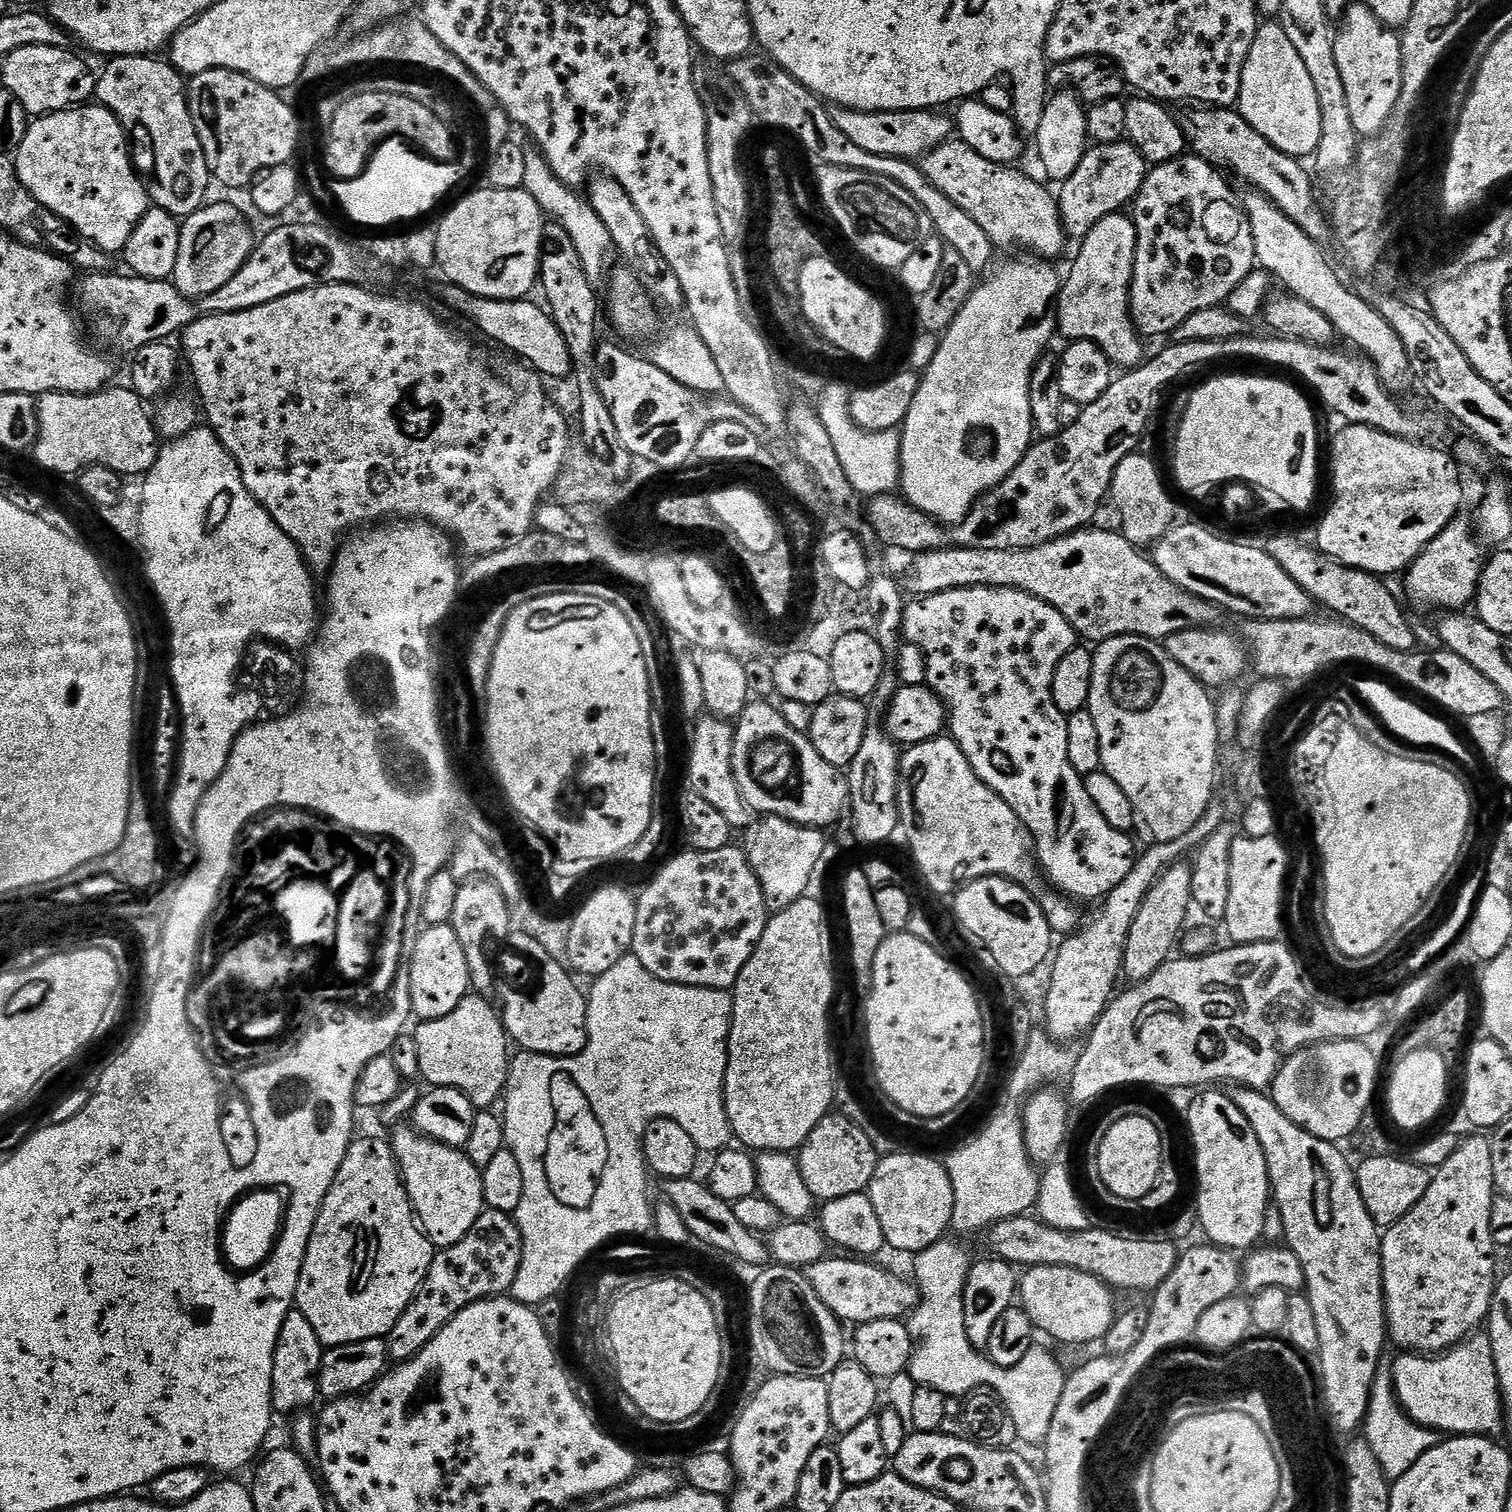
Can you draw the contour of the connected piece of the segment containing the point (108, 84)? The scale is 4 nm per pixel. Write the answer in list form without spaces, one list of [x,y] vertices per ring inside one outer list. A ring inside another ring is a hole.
[[[152,54],[111,57],[105,63],[108,65],[96,76],[94,96],[99,103],[115,114],[118,122],[127,132],[137,173],[146,177],[149,201],[174,217],[186,218],[204,207],[209,199],[210,177],[206,166],[206,154],[202,150],[202,142],[198,142],[198,130],[194,130],[194,118],[190,118],[185,77],[177,72],[167,59],[156,59],[160,58]]]

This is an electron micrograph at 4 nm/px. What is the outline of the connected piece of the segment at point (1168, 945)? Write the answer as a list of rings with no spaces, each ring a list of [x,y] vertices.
[[[1177,862],[1168,865],[1164,873],[1156,879],[1154,885],[1142,898],[1138,914],[1130,926],[1130,934],[1126,938],[1124,947],[1123,979],[1132,984],[1141,984],[1158,966],[1162,966],[1173,955],[1172,947],[1177,947],[1182,933],[1185,931],[1184,923],[1188,920],[1188,908],[1193,907],[1192,902],[1192,865],[1188,862]]]

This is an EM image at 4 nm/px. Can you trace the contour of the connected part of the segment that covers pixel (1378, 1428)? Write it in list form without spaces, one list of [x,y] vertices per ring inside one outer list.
[[[1381,1366],[1376,1371],[1376,1377],[1372,1383],[1372,1397],[1368,1403],[1368,1409],[1364,1415],[1362,1425],[1363,1439],[1367,1440],[1370,1450],[1374,1450],[1374,1458],[1378,1458],[1378,1466],[1388,1475],[1389,1481],[1395,1482],[1426,1454],[1438,1442],[1437,1433],[1431,1428],[1423,1428],[1415,1424],[1404,1412],[1402,1405],[1396,1401],[1396,1387],[1392,1384],[1392,1369]]]

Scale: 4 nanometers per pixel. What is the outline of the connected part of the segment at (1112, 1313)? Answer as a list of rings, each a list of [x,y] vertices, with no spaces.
[[[1038,1266],[1029,1268],[1018,1280],[1018,1304],[1032,1320],[1037,1333],[1049,1336],[1052,1340],[1061,1340],[1064,1344],[1088,1344],[1091,1340],[1103,1341],[1104,1335],[1116,1321],[1118,1307],[1112,1301],[1113,1289],[1099,1276],[1091,1276],[1082,1270],[1063,1268],[1062,1266]]]

